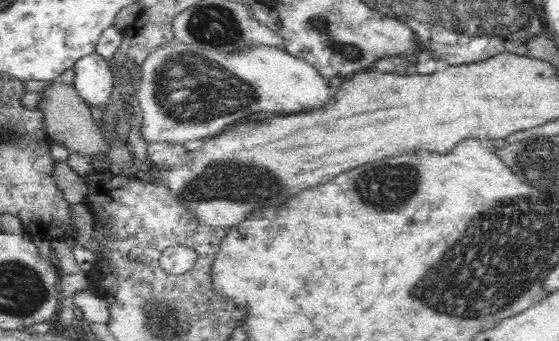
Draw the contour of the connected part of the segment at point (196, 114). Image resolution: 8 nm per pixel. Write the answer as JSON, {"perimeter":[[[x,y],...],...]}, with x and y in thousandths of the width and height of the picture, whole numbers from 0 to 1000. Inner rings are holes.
{"perimeter":[[[309,114],[272,144],[252,194],[254,235],[245,261],[256,323],[250,384],[252,402],[267,413],[331,419],[372,408],[431,343],[463,326],[553,326],[581,308],[596,273],[587,232],[556,188],[521,161],[512,141],[474,129],[401,152],[376,132]],[[367,296],[377,308],[367,308]]]}

